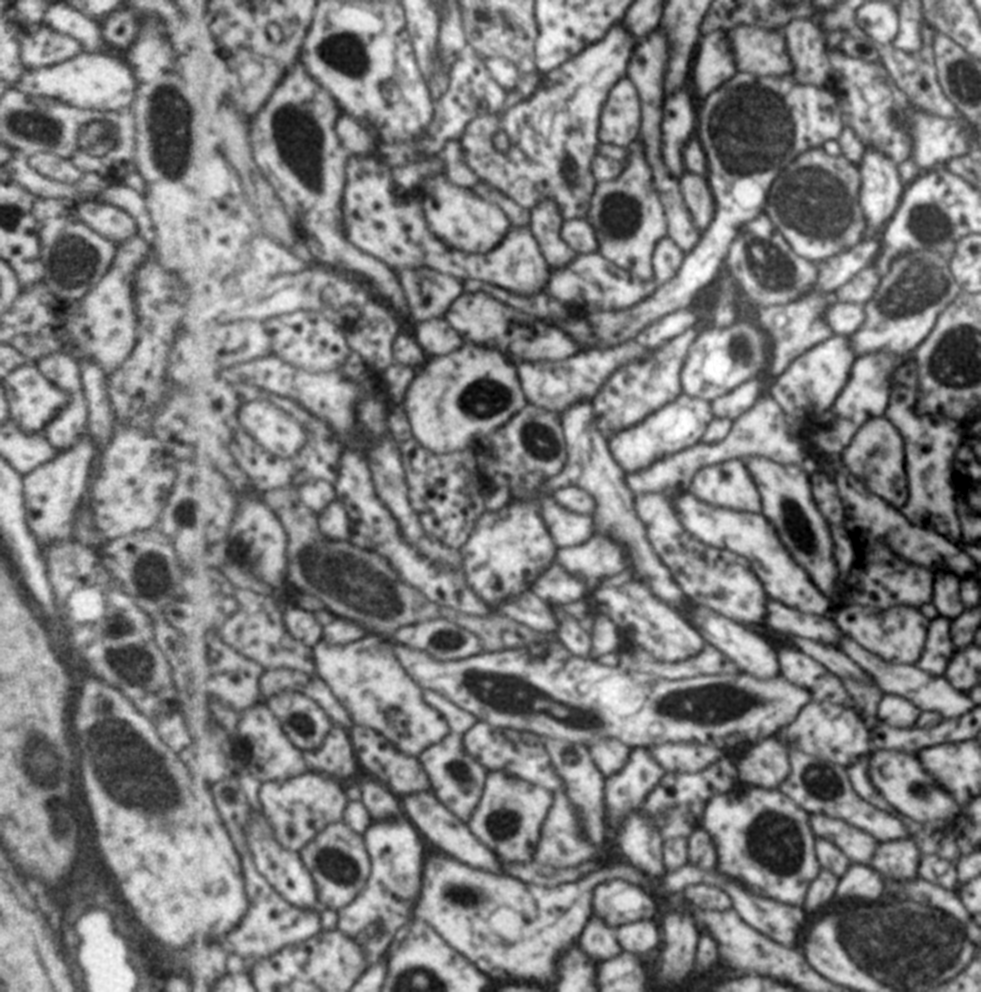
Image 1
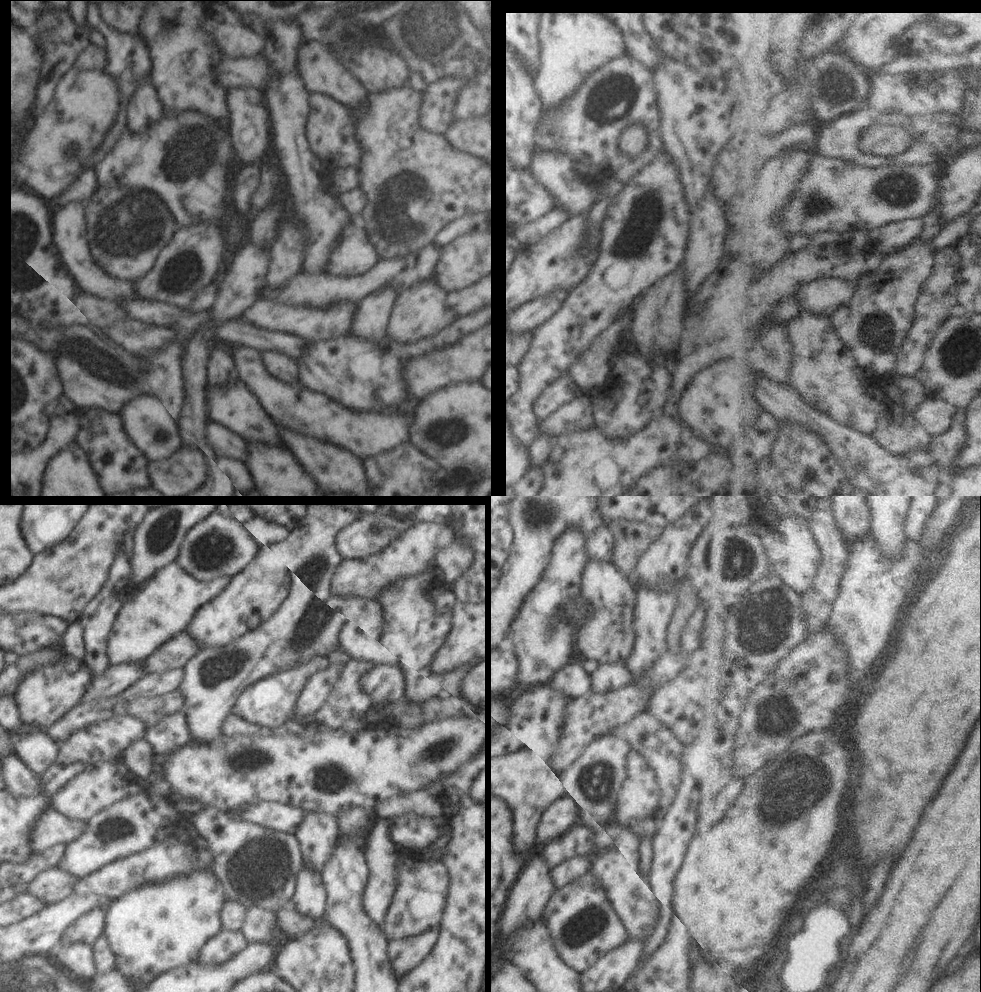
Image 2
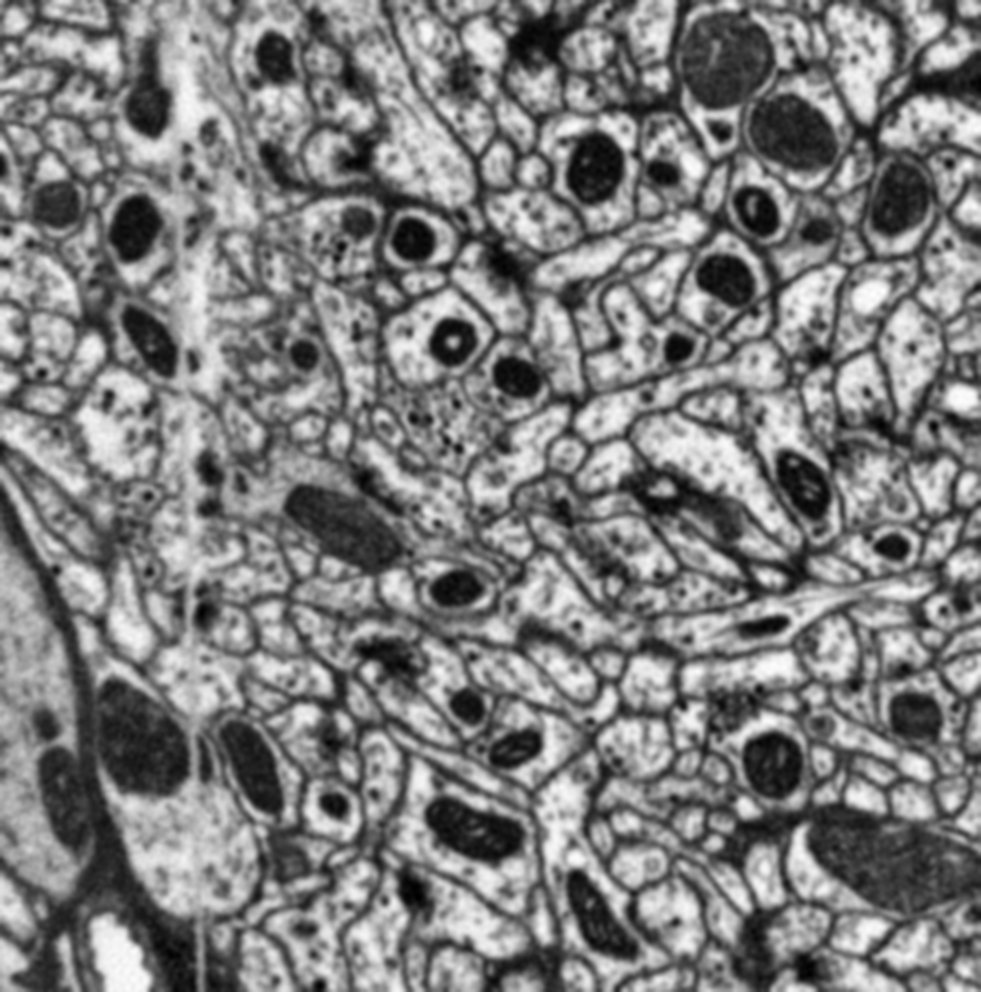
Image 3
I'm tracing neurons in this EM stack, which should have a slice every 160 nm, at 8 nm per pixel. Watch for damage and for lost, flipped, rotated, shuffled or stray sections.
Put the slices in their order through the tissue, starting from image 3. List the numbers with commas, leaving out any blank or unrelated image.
3, 1, 2

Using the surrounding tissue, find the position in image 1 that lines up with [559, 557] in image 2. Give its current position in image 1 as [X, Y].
[357, 522]

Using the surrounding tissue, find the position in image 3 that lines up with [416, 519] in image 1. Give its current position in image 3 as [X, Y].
[402, 462]

